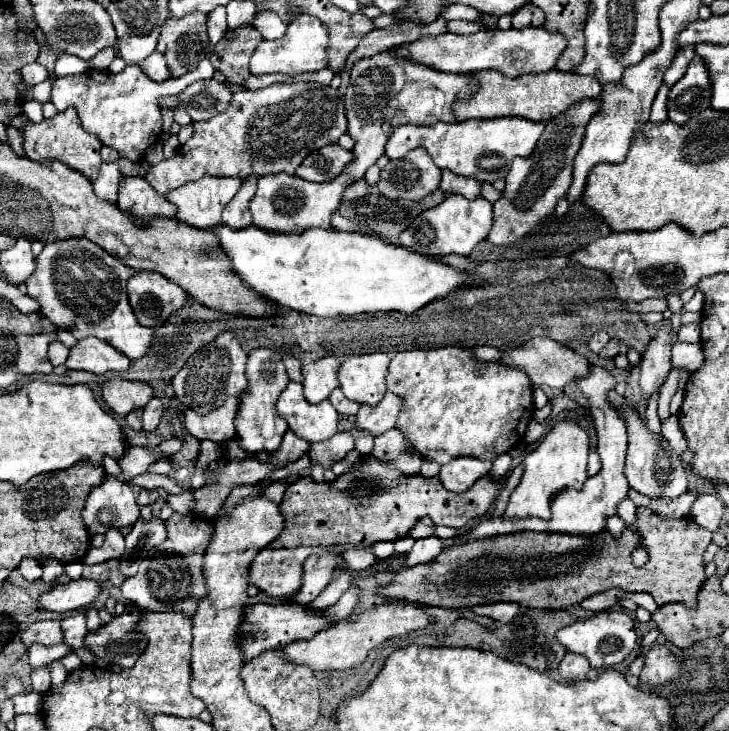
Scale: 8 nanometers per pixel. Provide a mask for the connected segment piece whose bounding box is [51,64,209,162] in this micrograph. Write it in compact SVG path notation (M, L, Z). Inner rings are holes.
M137 64L127 66L119 74L111 74L107 70L89 70L89 74L75 74L57 78L51 92L51 102L59 112L75 106L81 116L83 128L91 134L97 134L101 142L119 152L121 158L129 158L131 162L143 160L145 150L159 140L161 136L161 108L159 98L167 94L179 94L183 84L197 82L201 78L209 78L209 74L185 74L181 78L169 78L163 84L153 82Z

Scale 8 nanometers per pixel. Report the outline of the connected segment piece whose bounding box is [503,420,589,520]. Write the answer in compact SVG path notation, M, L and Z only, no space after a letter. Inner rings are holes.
M557 422L555 428L545 436L539 446L529 452L523 460L523 476L519 486L513 490L511 500L507 504L507 510L503 518L543 518L549 520L549 498L557 496L559 492L567 488L579 490L583 482L587 480L585 466L587 466L587 454L589 454L589 436L587 432L577 426L575 422Z

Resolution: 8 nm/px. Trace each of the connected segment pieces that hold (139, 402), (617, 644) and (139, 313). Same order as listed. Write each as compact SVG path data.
M115 376L103 384L103 400L119 416L127 416L131 410L143 408L151 398L153 390L145 382L129 382Z
M603 610L587 620L579 620L571 626L565 626L557 632L557 640L575 654L581 654L589 660L591 668L609 668L615 666L631 656L637 646L637 632L635 622L629 614L617 610Z
M137 272L127 282L129 302L141 326L163 326L187 302L187 292L157 272Z

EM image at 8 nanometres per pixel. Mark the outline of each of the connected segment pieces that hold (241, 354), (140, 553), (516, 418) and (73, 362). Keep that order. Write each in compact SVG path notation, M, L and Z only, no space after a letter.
M221 332L213 342L199 348L187 364L175 374L173 378L173 390L181 404L187 408L205 414L215 408L219 408L227 396L239 396L247 388L245 378L245 364L247 364L247 352L241 348L239 340L233 332Z
M151 516L149 520L139 518L125 538L127 546L119 560L119 570L125 576L135 576L139 564L149 556L151 548L165 540L165 534L165 522L159 516Z
M461 346L395 354L389 364L387 392L393 392L403 400L395 428L403 432L405 440L415 452L419 452L421 458L433 460L437 464L447 464L459 456L493 462L499 454L507 454L517 442L521 442L527 422L535 412L531 382L523 370L499 362L475 360L473 352Z
M85 338L77 342L77 346L69 352L69 360L65 362L65 366L69 370L105 374L127 370L131 366L131 360L127 360L127 356L123 356L103 340Z

